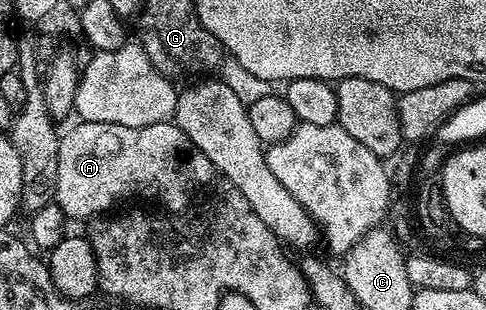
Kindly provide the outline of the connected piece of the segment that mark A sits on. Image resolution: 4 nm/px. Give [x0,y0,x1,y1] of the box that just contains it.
[54,122,214,219]

